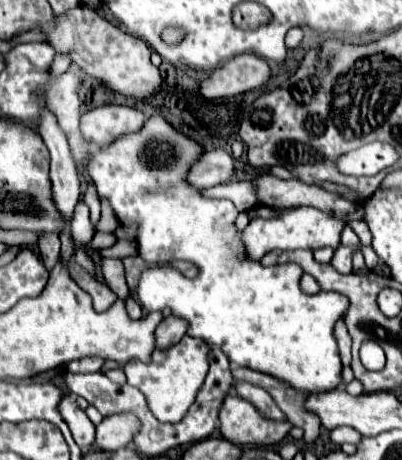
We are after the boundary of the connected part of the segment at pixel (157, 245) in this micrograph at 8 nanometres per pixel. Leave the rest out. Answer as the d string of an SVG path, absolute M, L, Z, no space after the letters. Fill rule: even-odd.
M152 114L142 130L122 134L104 148L98 148L88 160L88 174L96 184L98 196L106 198L114 208L120 224L136 224L138 256L152 268L140 274L136 296L140 306L148 312L168 308L174 316L190 322L188 334L202 338L208 346L218 346L228 358L240 366L248 366L260 372L270 372L274 378L288 382L296 390L320 392L332 390L340 384L342 364L338 344L334 338L336 320L348 310L348 298L340 292L318 292L308 296L300 288L302 268L294 262L282 266L264 266L258 260L246 256L246 246L236 228L236 206L230 200L214 200L202 196L202 192L188 184L186 176L190 168L200 160L204 148L190 136L176 130L160 114ZM172 258L190 260L200 268L198 278L184 278L168 264Z

